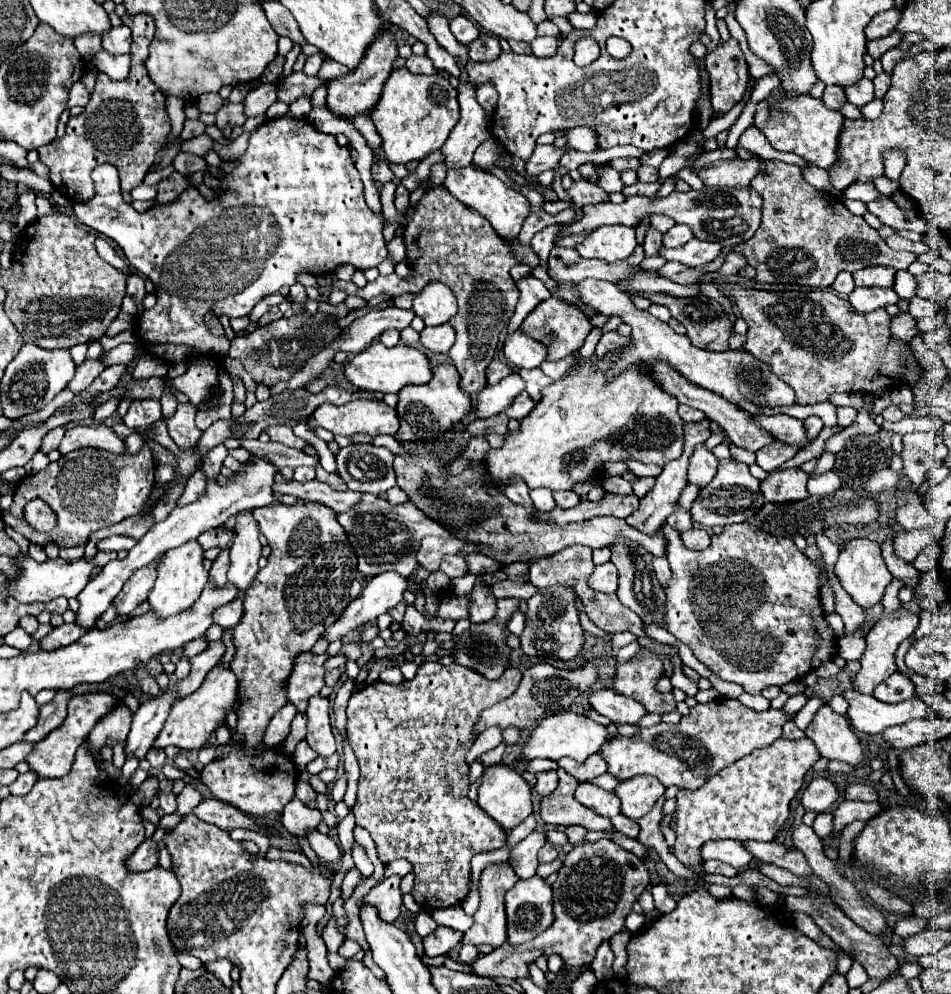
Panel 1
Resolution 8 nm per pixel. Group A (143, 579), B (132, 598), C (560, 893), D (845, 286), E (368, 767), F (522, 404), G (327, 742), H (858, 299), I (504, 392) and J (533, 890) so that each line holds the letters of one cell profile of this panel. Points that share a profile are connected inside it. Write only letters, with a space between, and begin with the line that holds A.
A B
C
D
E
F
G
H
I
J

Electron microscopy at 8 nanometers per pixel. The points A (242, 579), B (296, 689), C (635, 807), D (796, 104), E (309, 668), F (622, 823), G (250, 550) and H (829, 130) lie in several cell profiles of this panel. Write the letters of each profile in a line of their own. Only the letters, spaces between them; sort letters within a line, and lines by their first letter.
A G
B E
C
D H
F

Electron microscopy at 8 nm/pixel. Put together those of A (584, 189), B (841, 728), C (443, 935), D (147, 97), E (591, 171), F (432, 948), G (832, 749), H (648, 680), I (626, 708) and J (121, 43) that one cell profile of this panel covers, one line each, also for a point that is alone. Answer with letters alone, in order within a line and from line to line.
A
B G
C F
D
E
H
I
J

